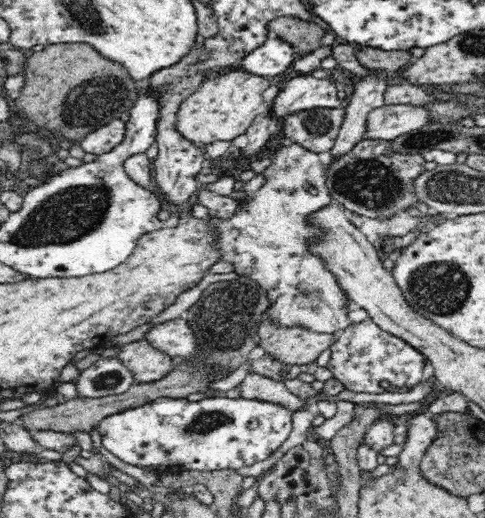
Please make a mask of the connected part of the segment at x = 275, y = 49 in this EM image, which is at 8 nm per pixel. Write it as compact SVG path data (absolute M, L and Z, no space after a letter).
M269 36L261 47L251 51L239 63L217 71L215 76L231 68L241 68L241 70L259 76L267 77L267 75L270 75L276 77L291 68L292 63L293 46L283 38L279 38L279 36Z

